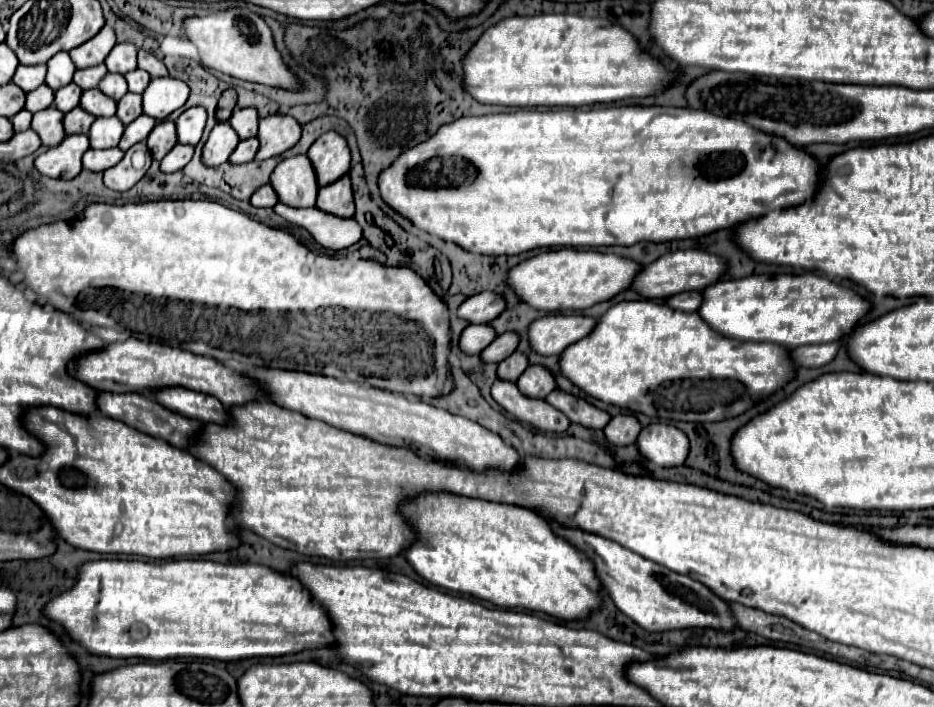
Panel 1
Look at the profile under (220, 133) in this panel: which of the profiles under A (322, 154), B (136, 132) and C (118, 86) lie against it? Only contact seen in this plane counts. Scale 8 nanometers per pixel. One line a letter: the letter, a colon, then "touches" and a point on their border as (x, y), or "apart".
A: apart
B: apart
C: apart

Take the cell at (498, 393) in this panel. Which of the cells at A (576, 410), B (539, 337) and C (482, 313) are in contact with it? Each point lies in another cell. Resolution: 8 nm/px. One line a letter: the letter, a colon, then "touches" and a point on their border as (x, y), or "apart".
A: touches (558, 409)
B: apart
C: apart

